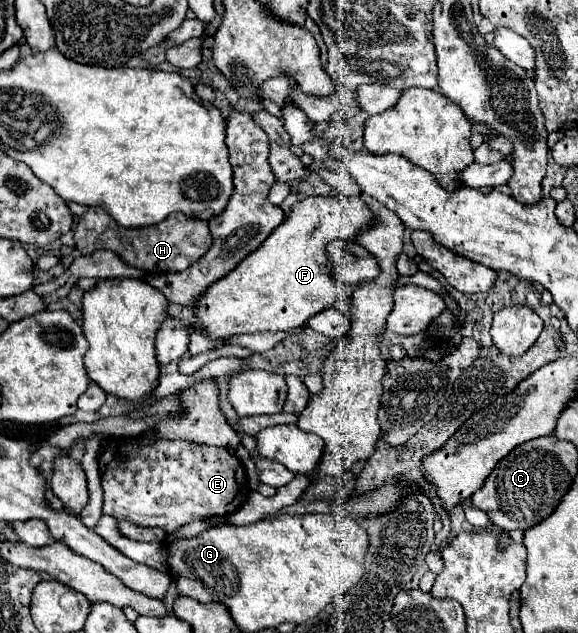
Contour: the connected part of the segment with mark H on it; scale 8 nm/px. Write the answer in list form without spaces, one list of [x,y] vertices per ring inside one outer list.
[[[88,208],[88,212],[76,224],[76,248],[80,254],[92,254],[94,250],[112,250],[128,266],[140,268],[144,272],[182,272],[198,262],[212,244],[212,234],[206,220],[190,218],[186,214],[170,214],[170,218],[144,228],[122,228],[114,222],[110,214],[102,208]]]

